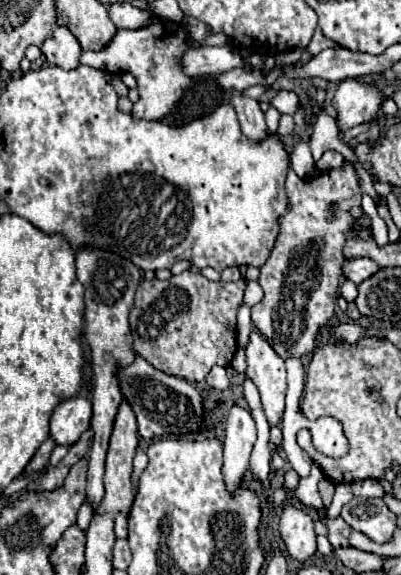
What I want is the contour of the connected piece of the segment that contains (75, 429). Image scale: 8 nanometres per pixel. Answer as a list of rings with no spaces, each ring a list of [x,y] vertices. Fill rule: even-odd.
[[[75,396],[63,400],[51,416],[51,438],[55,444],[73,446],[91,424],[91,402]]]

